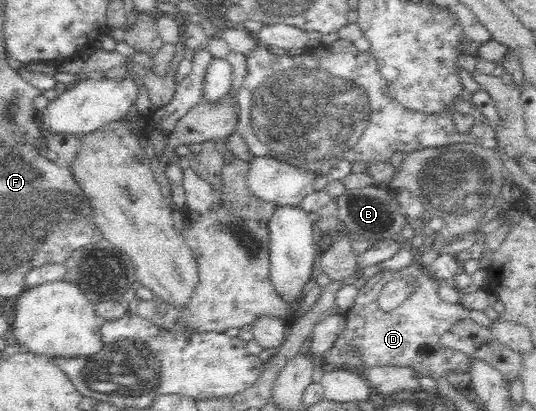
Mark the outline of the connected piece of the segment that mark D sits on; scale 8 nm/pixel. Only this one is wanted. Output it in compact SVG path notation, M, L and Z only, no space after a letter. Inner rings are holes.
M413 262L400 271L380 271L367 278L366 284L358 289L355 303L345 313L345 328L342 334L323 357L322 365L329 370L357 370L363 365L390 366L399 370L400 367L406 366L434 380L441 376L447 377L447 374L453 371L463 371L468 376L471 358L443 347L440 344L440 336L461 318L470 318L488 329L492 320L483 311L465 309L459 302L444 302L437 291L440 283L433 281L418 262ZM399 277L415 280L413 285L418 290L417 295L406 299L399 307L389 312L381 310L378 307L378 298L382 288Z

